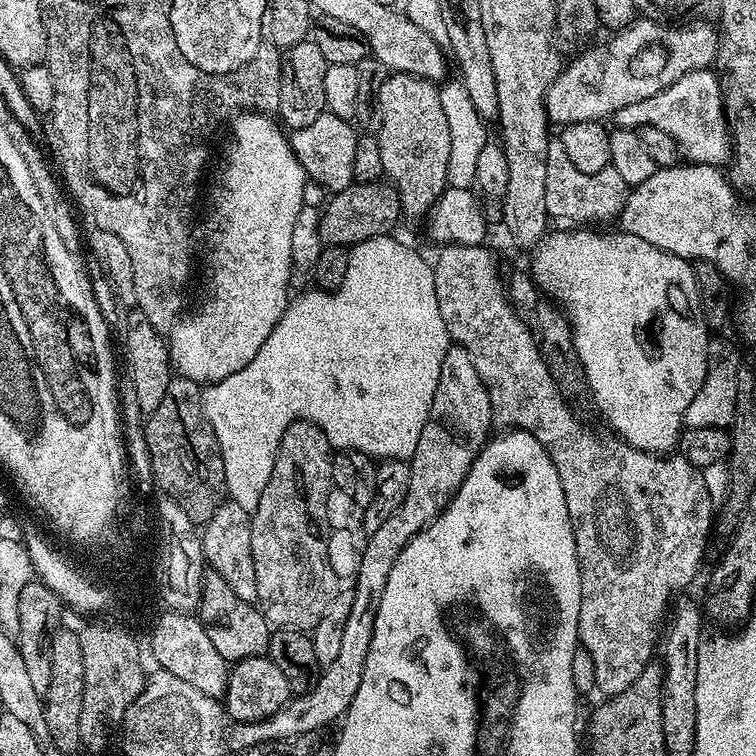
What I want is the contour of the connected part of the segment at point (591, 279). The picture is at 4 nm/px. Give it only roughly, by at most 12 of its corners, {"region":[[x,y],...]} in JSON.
{"region":[[553,232],[530,276],[568,311],[613,433],[677,447],[708,369],[692,265]]}

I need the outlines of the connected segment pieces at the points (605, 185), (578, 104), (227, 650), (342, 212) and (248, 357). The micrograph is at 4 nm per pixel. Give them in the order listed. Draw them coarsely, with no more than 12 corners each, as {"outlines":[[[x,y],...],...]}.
{"outlines":[[[559,139],[546,157],[549,217],[619,217],[630,185],[611,166],[584,174]],[[628,27],[568,63],[549,121],[602,122],[663,89],[640,80]],[[217,572],[201,583],[198,619],[235,662],[267,653],[268,619]],[[353,182],[320,212],[320,237],[355,246],[402,220],[393,184]],[[245,116],[204,217],[216,312],[168,359],[201,386],[254,362],[290,303],[304,168]]]}

